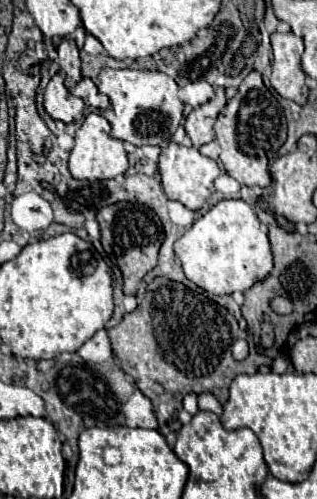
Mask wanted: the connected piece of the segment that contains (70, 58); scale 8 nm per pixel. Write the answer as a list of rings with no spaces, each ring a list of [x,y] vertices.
[[[64,38],[56,50],[58,50],[58,64],[66,72],[66,88],[72,90],[74,84],[78,84],[78,80],[82,78],[82,74],[80,74],[80,66],[82,66],[80,50],[78,50],[76,42],[70,38]]]

